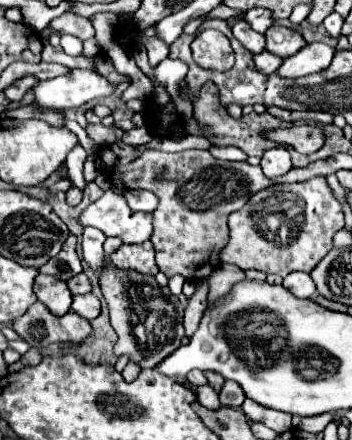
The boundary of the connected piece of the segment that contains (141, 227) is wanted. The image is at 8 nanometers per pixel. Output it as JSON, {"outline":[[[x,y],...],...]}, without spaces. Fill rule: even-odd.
{"outline":[[[107,189],[101,199],[91,203],[79,217],[81,225],[97,227],[107,237],[119,237],[123,243],[145,243],[151,233],[151,215],[133,213],[125,203],[125,197]]]}

